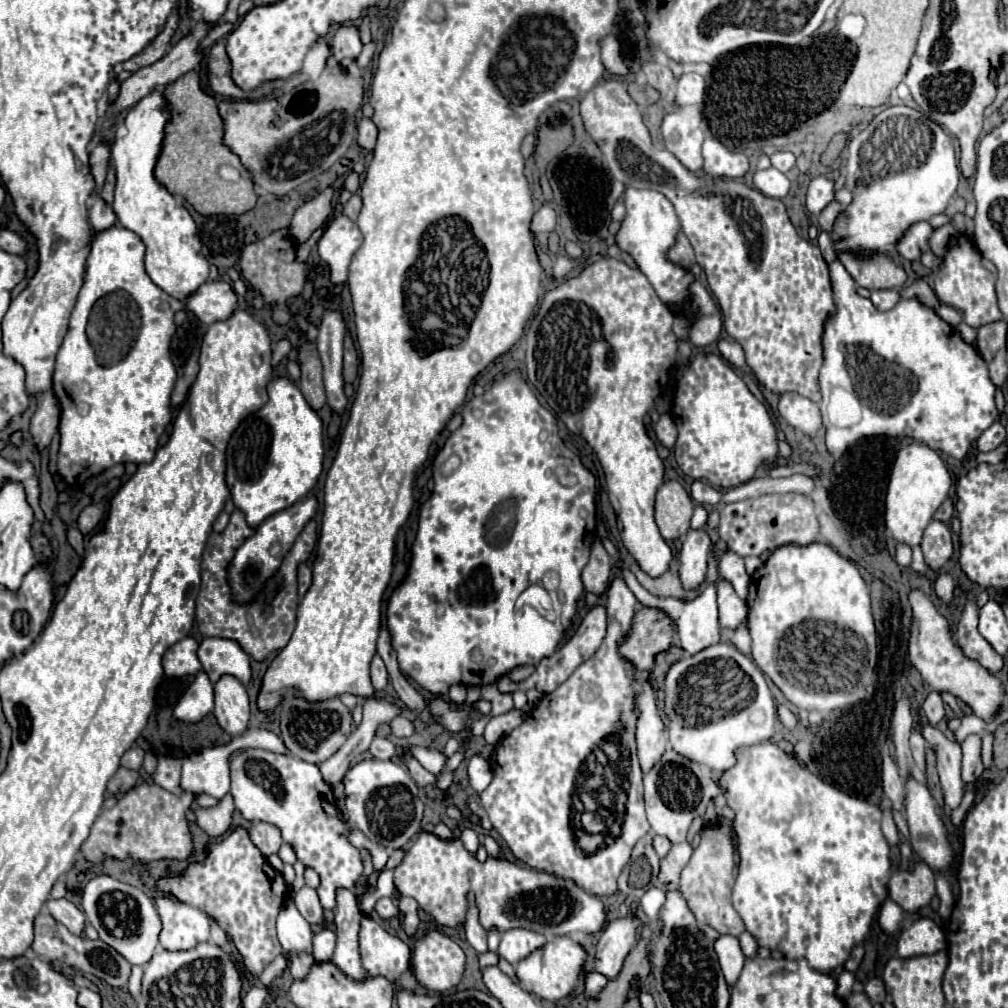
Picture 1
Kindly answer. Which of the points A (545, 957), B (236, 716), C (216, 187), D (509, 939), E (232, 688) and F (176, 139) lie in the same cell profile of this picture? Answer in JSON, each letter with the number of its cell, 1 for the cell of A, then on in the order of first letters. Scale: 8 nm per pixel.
{"A":1,"B":2,"C":3,"D":4,"E":2,"F":3}

